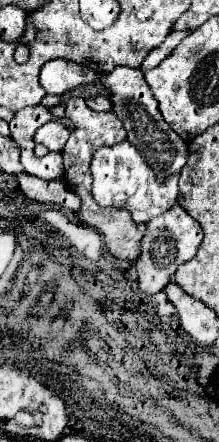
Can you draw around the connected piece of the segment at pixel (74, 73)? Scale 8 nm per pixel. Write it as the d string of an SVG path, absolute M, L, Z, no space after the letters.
M49 60L43 64L39 74L39 84L47 94L63 94L67 90L95 82L95 74L89 68L83 68L71 60Z

